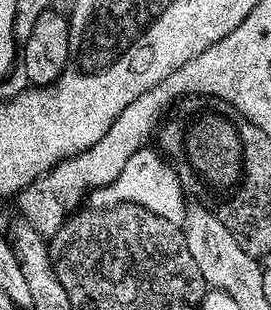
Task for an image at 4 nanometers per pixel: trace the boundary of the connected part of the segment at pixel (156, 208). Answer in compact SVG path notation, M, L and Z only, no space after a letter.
M144 146L139 152L132 154L128 162L124 162L124 170L120 178L116 178L116 182L94 189L89 193L88 201L90 200L89 207L94 210L114 208L118 204L139 204L152 214L178 226L185 221L188 207L188 202L185 202L182 195L184 195L184 189L173 167L164 159L163 153L158 150L153 152L150 146Z

